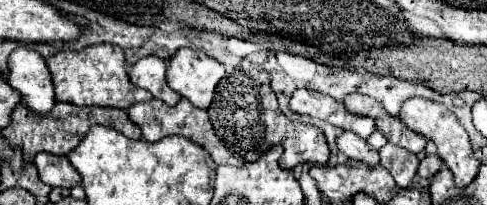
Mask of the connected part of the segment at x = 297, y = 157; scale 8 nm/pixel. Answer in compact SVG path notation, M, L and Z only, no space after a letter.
M261 65L237 67L233 75L223 77L209 107L209 117L223 145L245 161L259 159L275 143L281 143L285 149L281 155L281 167L285 169L293 169L303 161L317 161L321 165L329 161L329 147L323 131L309 123L299 125L281 113L269 85L269 73Z

